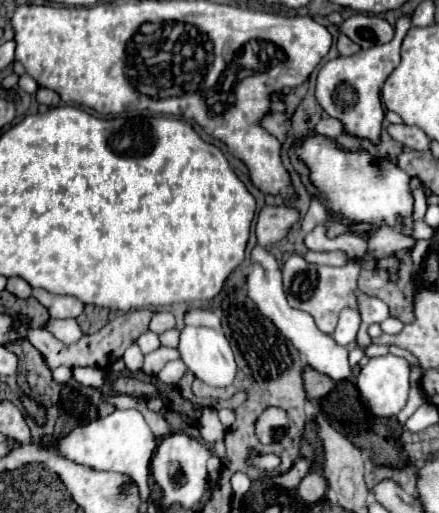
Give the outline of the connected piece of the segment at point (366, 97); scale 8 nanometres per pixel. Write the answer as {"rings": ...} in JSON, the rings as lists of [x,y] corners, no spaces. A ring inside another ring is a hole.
{"rings":[[[400,18],[396,22],[396,36],[392,42],[362,50],[354,56],[338,56],[336,60],[328,60],[318,72],[316,100],[332,118],[344,122],[348,134],[378,142],[384,120],[380,90],[386,78],[390,76],[390,72],[400,64],[400,44],[408,28],[410,28],[410,18]]]}

